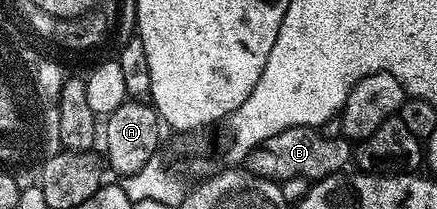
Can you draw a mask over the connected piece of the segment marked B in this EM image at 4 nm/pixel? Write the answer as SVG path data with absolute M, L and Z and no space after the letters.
M290 127L285 129L247 154L245 160L246 170L251 171L254 175L260 175L262 179L276 181L284 181L283 179L318 181L326 175L342 172L346 168L343 166L352 162L352 144L346 138L330 139L329 136L322 135L323 133L322 130L313 127Z

